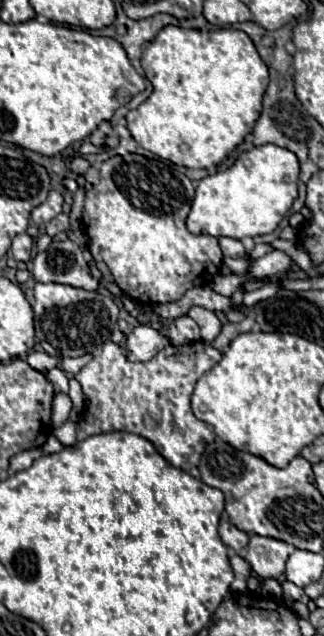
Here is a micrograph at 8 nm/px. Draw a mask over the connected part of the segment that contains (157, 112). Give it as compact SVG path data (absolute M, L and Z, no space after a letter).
M165 26L143 50L141 66L153 84L153 94L135 110L127 112L127 128L145 150L185 168L215 168L253 132L261 114L261 100L269 84L269 72L251 38L235 28L187 30Z

